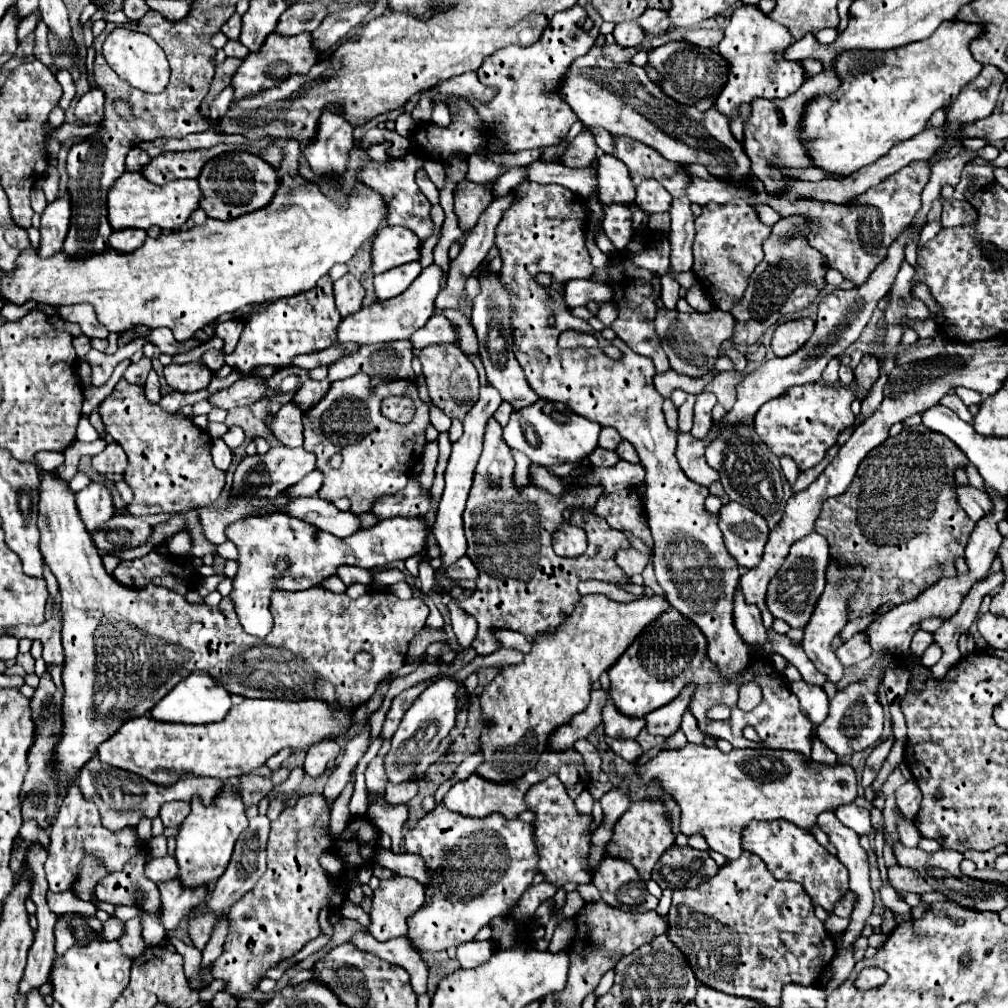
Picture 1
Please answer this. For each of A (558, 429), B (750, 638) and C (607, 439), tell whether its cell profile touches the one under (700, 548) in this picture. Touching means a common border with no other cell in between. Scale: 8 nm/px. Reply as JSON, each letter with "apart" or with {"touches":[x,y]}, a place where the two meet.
{"A":{"touches":[572,411]},"B":{"touches":[734,623]},"C":{"touches":[616,430]}}

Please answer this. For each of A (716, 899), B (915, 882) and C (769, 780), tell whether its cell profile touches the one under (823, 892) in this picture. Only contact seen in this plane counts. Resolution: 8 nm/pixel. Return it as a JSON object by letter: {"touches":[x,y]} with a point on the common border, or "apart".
{"A":{"touches":[780,879]},"B":"apart","C":{"touches":[769,820]}}

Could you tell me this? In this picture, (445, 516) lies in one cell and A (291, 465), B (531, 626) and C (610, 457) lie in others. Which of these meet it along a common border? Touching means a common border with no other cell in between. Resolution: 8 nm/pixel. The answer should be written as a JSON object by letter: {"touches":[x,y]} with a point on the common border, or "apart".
{"A":"apart","B":{"touches":[471,486]},"C":"apart"}

